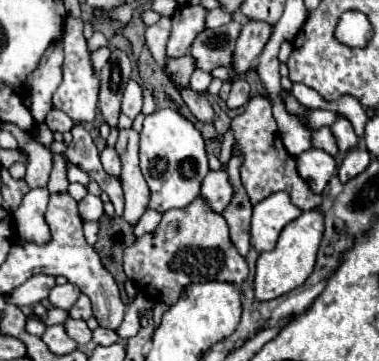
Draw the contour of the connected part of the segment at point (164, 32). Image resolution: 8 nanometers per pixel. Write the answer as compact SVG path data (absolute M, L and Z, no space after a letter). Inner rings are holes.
M161 17L155 25L151 25L151 27L147 27L147 33L145 33L145 37L147 37L147 47L149 47L149 51L151 51L151 55L153 55L153 59L157 61L157 65L163 69L163 73L165 75L169 75L167 73L167 51L165 51L165 47L167 47L167 37L171 35L171 19L169 17Z

